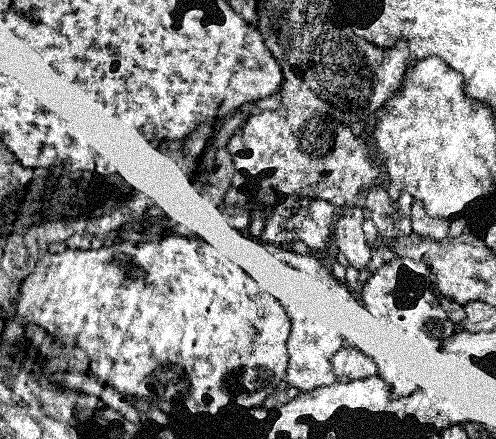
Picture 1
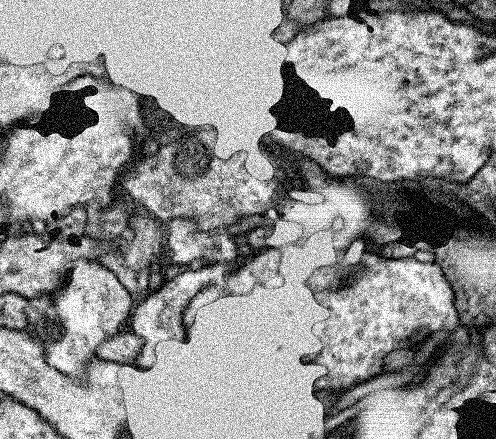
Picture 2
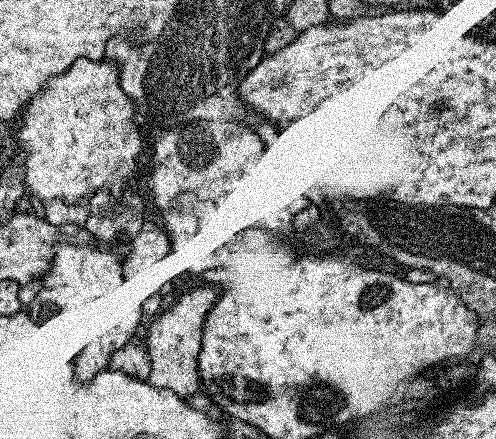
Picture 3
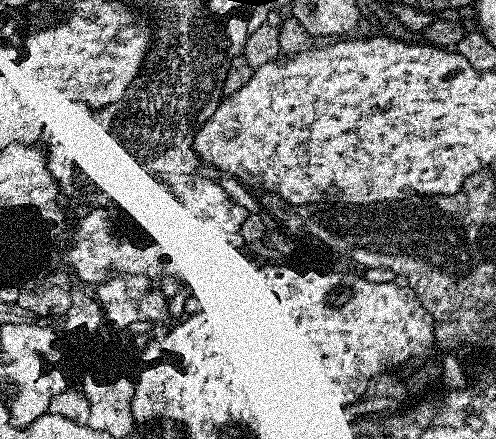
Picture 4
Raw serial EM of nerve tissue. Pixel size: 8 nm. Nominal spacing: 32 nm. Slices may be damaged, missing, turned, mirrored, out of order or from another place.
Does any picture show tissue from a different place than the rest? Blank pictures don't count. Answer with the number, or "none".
none

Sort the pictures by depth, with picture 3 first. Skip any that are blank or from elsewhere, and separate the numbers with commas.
3, 4, 1, 2

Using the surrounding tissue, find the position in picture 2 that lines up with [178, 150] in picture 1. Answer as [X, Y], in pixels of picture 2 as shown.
[330, 183]

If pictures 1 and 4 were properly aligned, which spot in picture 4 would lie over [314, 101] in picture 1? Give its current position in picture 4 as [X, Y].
[159, 165]

